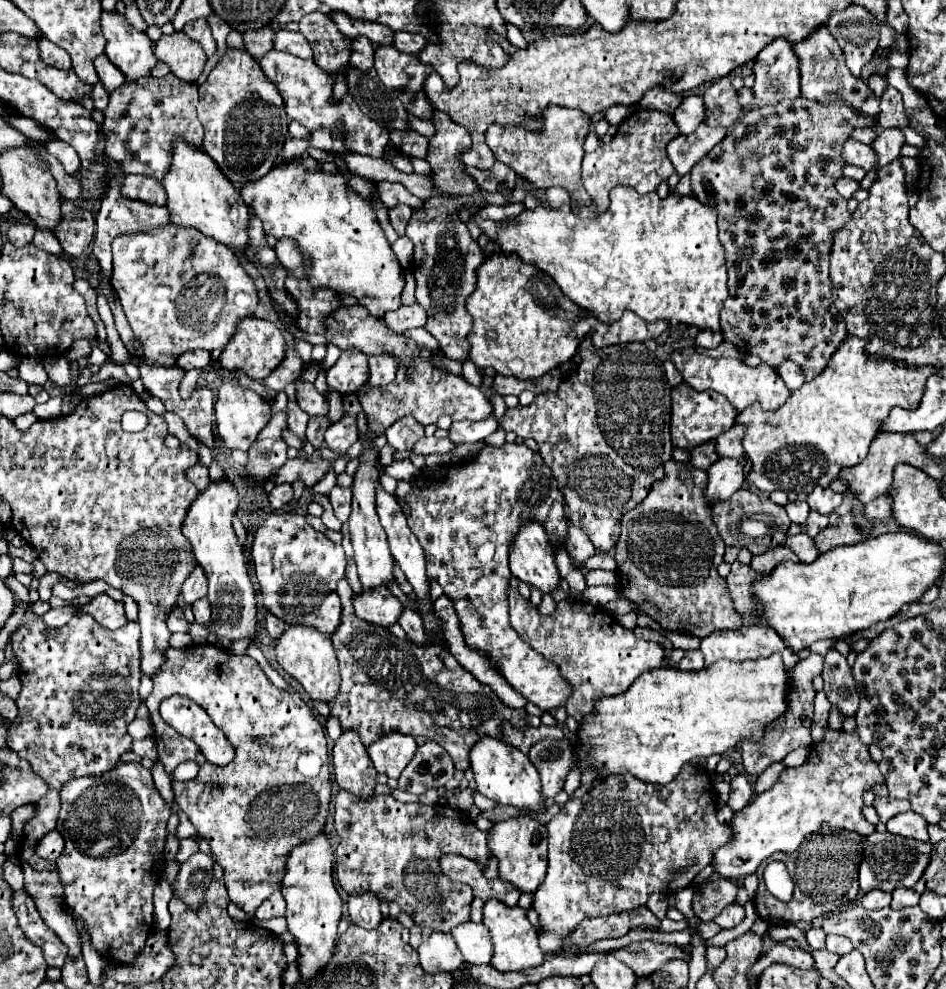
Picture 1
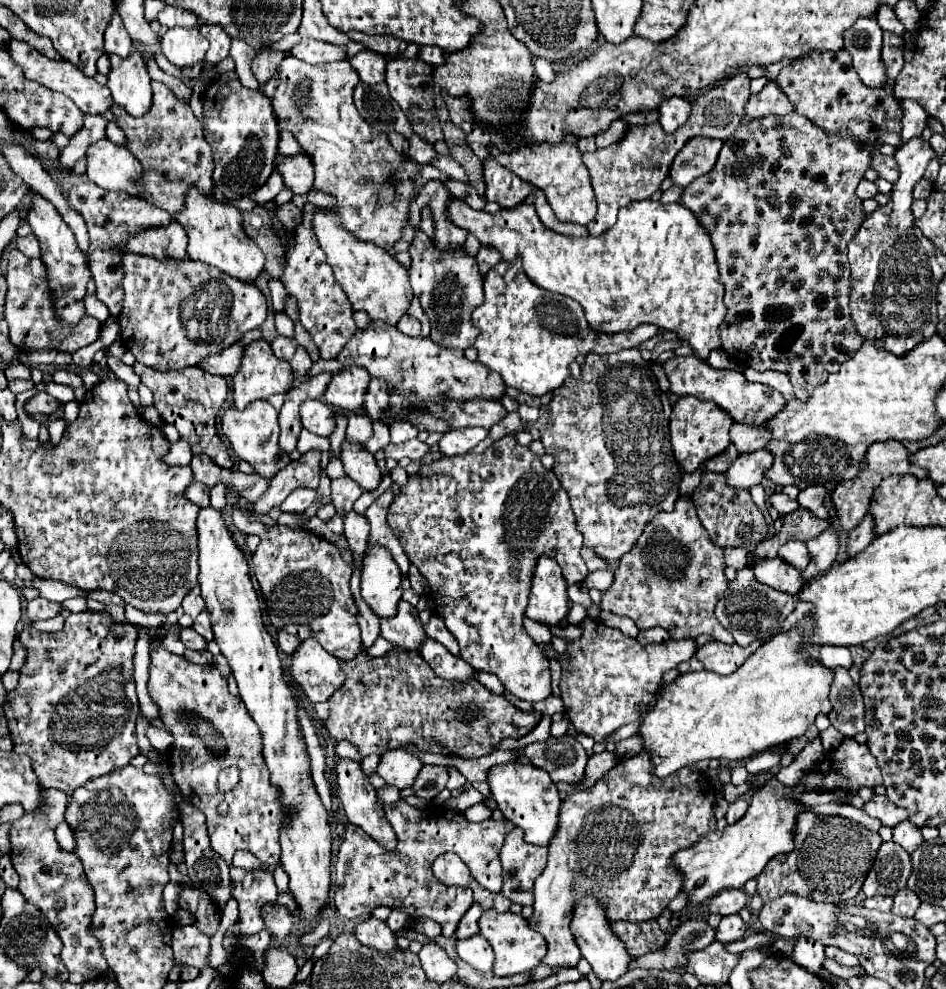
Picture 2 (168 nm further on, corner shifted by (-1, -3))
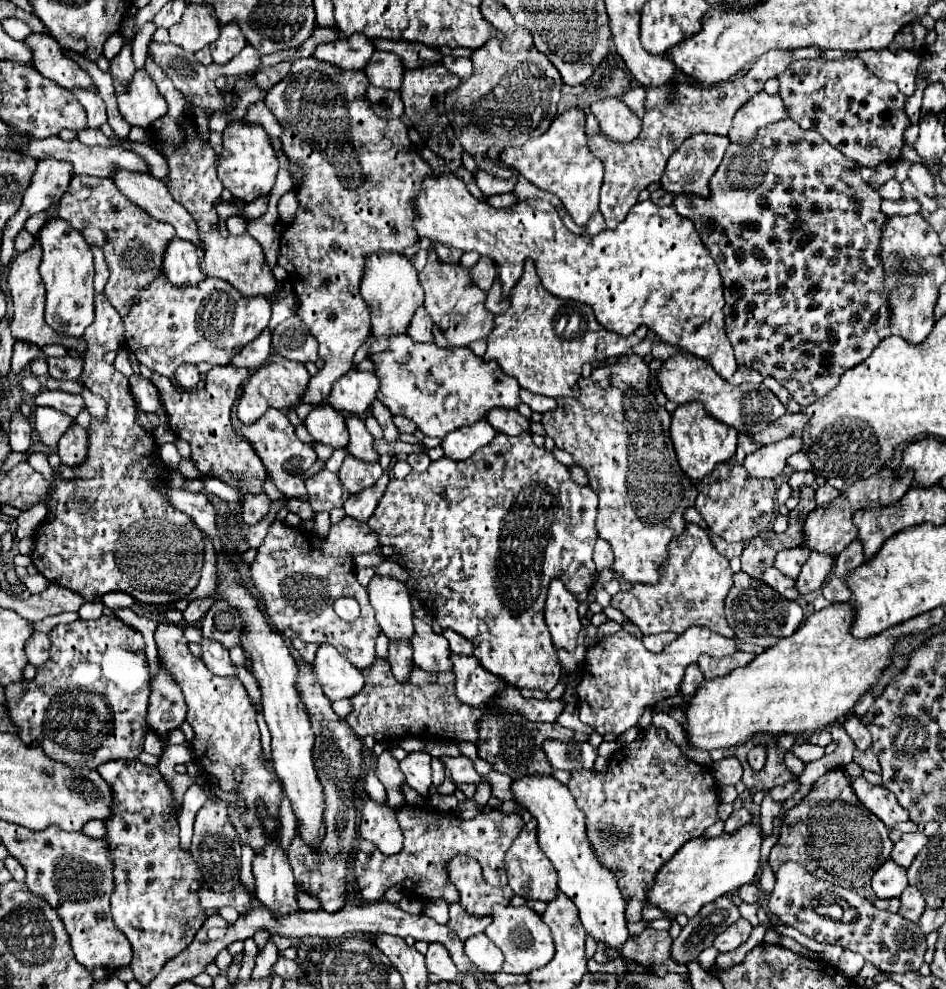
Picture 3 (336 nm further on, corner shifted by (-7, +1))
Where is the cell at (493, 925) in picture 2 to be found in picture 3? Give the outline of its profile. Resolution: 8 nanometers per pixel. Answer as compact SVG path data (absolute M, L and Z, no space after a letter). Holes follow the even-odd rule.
M494 905L492 923L486 927L484 933L498 949L502 949L504 953L502 971L506 973L530 973L534 969L544 967L554 957L554 941L550 937L548 925L542 921L538 913L534 913L528 907Z

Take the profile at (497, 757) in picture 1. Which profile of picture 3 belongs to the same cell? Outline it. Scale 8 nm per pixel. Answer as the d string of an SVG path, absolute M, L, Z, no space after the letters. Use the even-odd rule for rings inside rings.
M536 773L512 781L510 789L514 801L538 821L538 843L558 871L560 891L566 893L578 907L586 935L590 935L598 943L604 943L606 949L616 949L618 953L622 953L622 947L628 939L624 899L614 881L614 875L594 857L594 851L586 841L584 813L576 807L576 801L570 795L568 787L562 785L554 775Z

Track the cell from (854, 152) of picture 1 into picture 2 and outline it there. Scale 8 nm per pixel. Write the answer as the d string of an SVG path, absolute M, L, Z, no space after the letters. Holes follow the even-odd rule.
M874 155L872 167L880 173L880 177L884 177L890 183L896 183L896 177L900 177L900 169L896 165L896 159L890 155Z

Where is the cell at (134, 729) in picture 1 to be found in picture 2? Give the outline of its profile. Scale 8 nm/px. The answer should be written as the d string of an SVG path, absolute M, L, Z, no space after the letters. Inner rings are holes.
M150 727L146 735L148 735L152 747L154 747L156 751L160 751L160 753L164 753L164 751L168 751L168 749L172 747L172 735L170 735L166 729Z

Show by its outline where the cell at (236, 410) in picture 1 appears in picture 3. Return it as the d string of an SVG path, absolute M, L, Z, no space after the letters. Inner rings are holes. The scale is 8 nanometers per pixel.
M268 409L256 423L252 425L242 425L240 433L244 439L250 441L252 449L256 451L256 455L262 459L268 475L272 477L272 481L276 483L276 487L290 499L290 497L302 497L306 499L306 489L304 489L304 479L302 475L314 465L316 451L302 443L296 433L292 423L288 421L286 413L280 409Z

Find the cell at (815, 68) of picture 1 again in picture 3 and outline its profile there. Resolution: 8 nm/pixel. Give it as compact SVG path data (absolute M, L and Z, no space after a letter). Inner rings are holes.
M856 57L794 61L778 77L778 83L790 117L804 129L822 133L830 145L842 149L860 165L874 169L878 163L900 159L902 133L912 125L904 109L908 97L894 83L878 81Z

